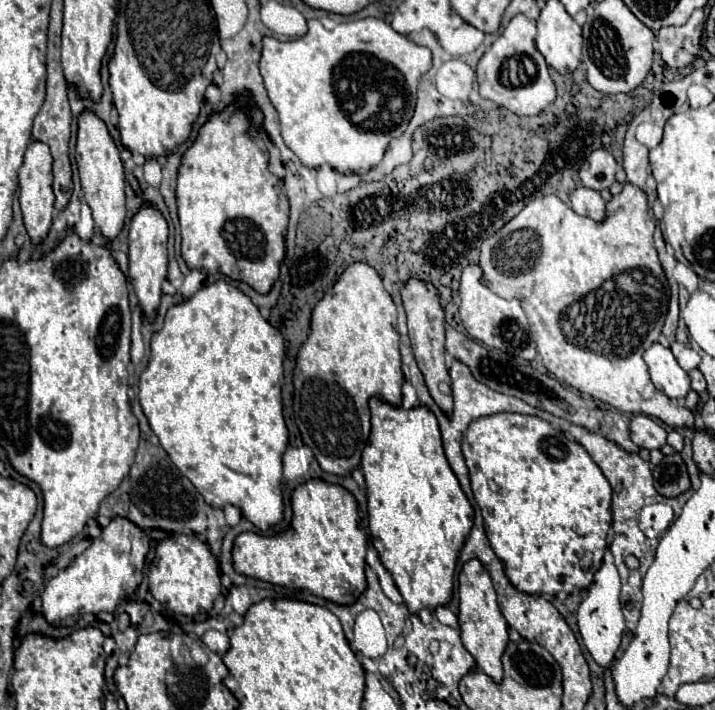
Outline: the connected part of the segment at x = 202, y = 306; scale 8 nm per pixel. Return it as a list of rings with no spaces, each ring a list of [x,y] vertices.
[[[219,279],[211,285],[203,285],[193,297],[183,299],[181,303],[169,307],[165,315],[163,329],[153,333],[151,337],[151,359],[145,371],[139,377],[139,399],[141,407],[149,419],[153,433],[159,437],[161,447],[169,453],[171,461],[179,467],[179,471],[189,477],[189,481],[197,487],[197,491],[205,497],[205,501],[213,507],[225,507],[227,503],[237,505],[243,515],[253,521],[259,529],[269,529],[271,525],[283,519],[283,497],[281,497],[281,457],[289,443],[289,433],[283,419],[283,405],[281,405],[281,385],[283,385],[283,355],[285,355],[285,341],[279,331],[259,313],[259,309],[251,303],[251,299],[239,291],[235,285]]]

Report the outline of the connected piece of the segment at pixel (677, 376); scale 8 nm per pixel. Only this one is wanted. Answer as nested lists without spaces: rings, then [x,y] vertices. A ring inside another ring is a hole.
[[[653,343],[645,353],[643,359],[649,367],[651,379],[659,391],[663,391],[669,399],[683,399],[689,387],[689,375],[679,367],[669,347],[661,343]]]

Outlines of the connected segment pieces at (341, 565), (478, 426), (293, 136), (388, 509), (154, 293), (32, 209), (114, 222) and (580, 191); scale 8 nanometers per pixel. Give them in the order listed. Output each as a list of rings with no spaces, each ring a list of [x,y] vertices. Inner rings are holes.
[[[309,479],[301,483],[291,493],[291,509],[293,519],[289,529],[279,531],[275,535],[259,535],[253,531],[243,531],[233,541],[233,563],[235,571],[247,577],[255,577],[273,585],[307,589],[317,597],[323,597],[333,603],[349,605],[353,603],[367,587],[365,583],[365,551],[367,551],[367,537],[365,529],[359,519],[357,501],[351,491],[341,485],[331,485],[323,479]],[[341,581],[349,583],[349,589],[341,587]]]
[[[495,413],[495,415],[487,415],[483,419],[475,419],[467,433],[463,435],[463,457],[467,461],[467,469],[469,469],[469,477],[471,477],[471,487],[475,493],[475,501],[481,507],[483,519],[485,519],[485,531],[489,537],[489,543],[495,551],[495,555],[501,559],[503,567],[505,567],[505,575],[509,577],[509,581],[513,583],[513,587],[521,593],[549,593],[549,595],[557,595],[559,591],[571,593],[573,589],[587,589],[593,583],[595,571],[599,571],[599,567],[603,565],[603,555],[607,551],[607,533],[612,523],[611,500],[613,490],[611,485],[607,483],[607,477],[603,475],[603,471],[599,469],[599,465],[591,459],[591,455],[587,455],[587,451],[583,451],[583,445],[579,445],[577,441],[569,441],[563,433],[555,431],[551,427],[551,423],[547,423],[545,419],[539,419],[535,415],[521,415],[521,413]]]
[[[375,17],[339,23],[333,31],[325,29],[317,19],[307,21],[307,25],[309,31],[291,41],[263,37],[259,69],[269,99],[279,111],[281,135],[287,147],[307,167],[329,163],[341,173],[365,173],[381,161],[389,141],[407,129],[415,109],[417,83],[431,67],[431,51],[393,31],[389,23]]]
[[[377,397],[369,399],[369,407],[371,435],[361,455],[361,469],[365,475],[365,491],[369,503],[370,539],[379,553],[381,563],[393,575],[393,581],[399,587],[409,611],[433,611],[451,599],[455,561],[465,537],[473,527],[473,507],[447,463],[437,419],[431,415],[431,411],[427,411],[427,407],[417,405],[403,409]]]
[[[143,203],[141,209],[131,219],[131,231],[129,231],[129,281],[133,283],[135,295],[139,299],[139,307],[147,315],[149,321],[153,321],[159,299],[161,299],[161,283],[167,277],[167,237],[169,237],[169,225],[159,209],[155,209],[151,203]]]
[[[31,139],[25,153],[25,161],[19,169],[19,203],[21,203],[27,233],[33,239],[33,243],[39,243],[51,227],[51,219],[55,211],[53,207],[55,195],[51,191],[51,153],[47,151],[45,143],[35,143],[35,139]]]
[[[83,109],[77,119],[79,131],[77,131],[77,167],[81,177],[81,187],[85,193],[85,199],[93,211],[95,227],[101,227],[103,235],[107,239],[115,237],[125,219],[125,173],[123,173],[123,161],[119,157],[119,149],[105,125],[105,121],[91,109]]]
[[[577,187],[571,193],[571,207],[577,215],[591,217],[593,221],[601,221],[605,217],[605,201],[599,195],[599,191],[593,191],[589,187]]]

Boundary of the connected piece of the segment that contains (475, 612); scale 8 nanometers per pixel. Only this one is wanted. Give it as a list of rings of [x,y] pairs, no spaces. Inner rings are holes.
[[[479,559],[467,561],[459,573],[459,615],[457,617],[459,617],[459,631],[465,649],[475,657],[479,669],[499,683],[503,677],[501,653],[505,651],[509,641],[507,621],[501,615],[501,609],[497,605],[497,595],[491,577],[483,567],[483,563],[479,563]]]

